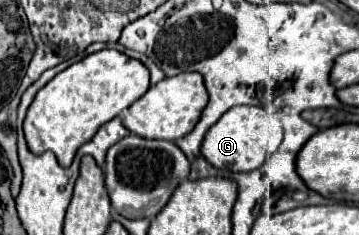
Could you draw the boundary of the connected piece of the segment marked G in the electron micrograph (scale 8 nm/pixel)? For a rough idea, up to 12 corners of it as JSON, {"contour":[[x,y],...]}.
{"contour":[[231,107],[205,135],[217,169],[253,171],[285,131],[265,109]]}

